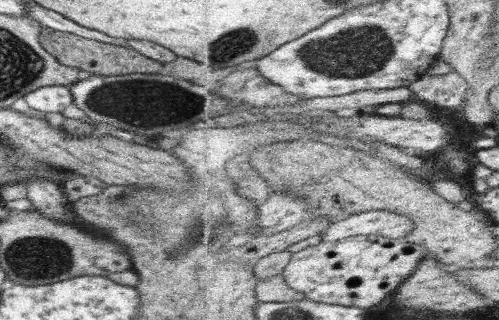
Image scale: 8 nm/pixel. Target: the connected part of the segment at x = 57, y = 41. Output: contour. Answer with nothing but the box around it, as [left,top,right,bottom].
[40,28,163,76]

